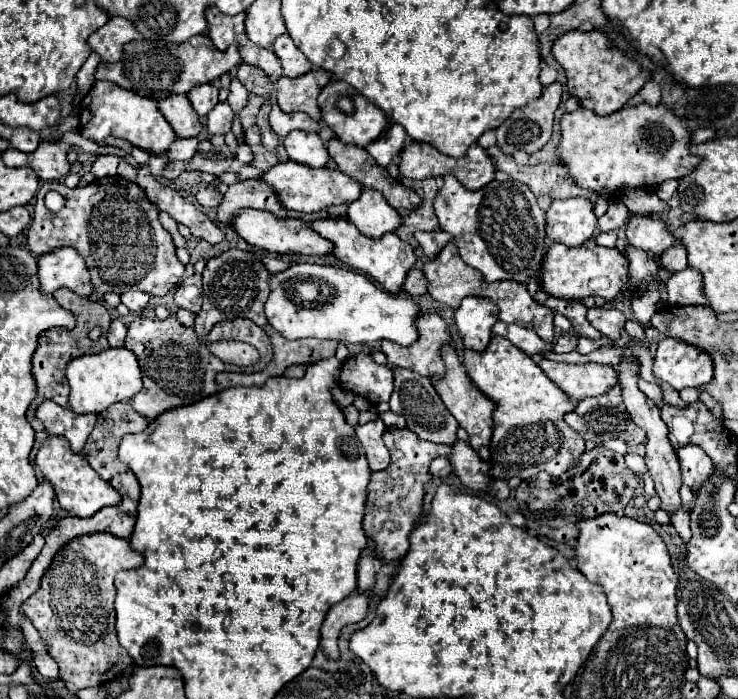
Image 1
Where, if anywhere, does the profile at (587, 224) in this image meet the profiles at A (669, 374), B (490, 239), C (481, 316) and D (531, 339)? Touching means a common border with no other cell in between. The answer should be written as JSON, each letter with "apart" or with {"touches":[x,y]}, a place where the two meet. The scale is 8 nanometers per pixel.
{"A":"apart","B":{"touches":[545,226]},"C":"apart","D":"apart"}

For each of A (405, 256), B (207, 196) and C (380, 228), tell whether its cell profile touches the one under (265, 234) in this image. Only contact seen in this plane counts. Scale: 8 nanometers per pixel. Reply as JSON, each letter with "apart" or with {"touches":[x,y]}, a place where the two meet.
{"A":{"touches":[325,239]},"B":"apart","C":"apart"}

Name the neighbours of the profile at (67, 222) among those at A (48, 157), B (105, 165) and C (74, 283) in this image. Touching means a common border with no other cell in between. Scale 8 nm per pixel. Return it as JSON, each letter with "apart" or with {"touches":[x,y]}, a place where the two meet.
{"A":{"touches":[51,180]},"B":{"touches":[103,176]},"C":{"touches":[80,256]}}

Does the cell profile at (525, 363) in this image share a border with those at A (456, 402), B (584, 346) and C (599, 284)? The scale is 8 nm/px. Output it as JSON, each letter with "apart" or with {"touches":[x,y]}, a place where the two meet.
{"A":{"touches":[487,397]},"B":"apart","C":"apart"}

